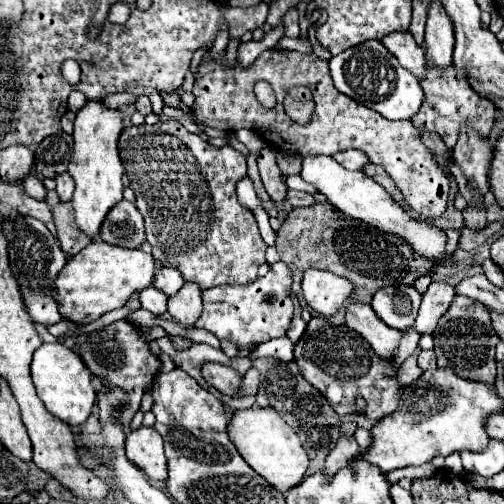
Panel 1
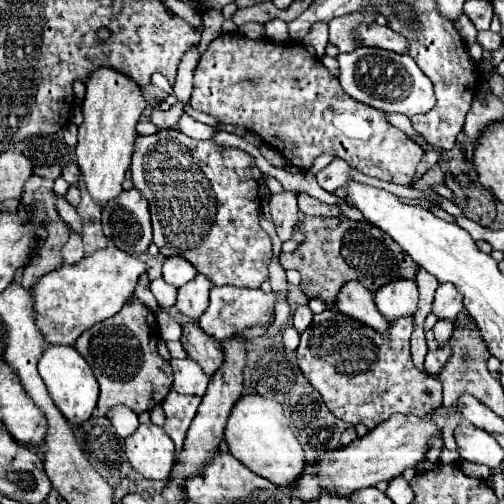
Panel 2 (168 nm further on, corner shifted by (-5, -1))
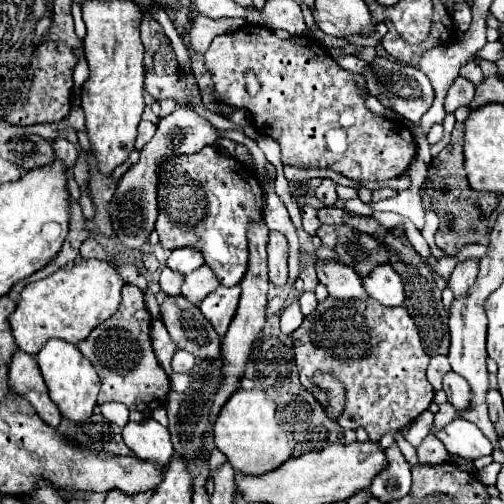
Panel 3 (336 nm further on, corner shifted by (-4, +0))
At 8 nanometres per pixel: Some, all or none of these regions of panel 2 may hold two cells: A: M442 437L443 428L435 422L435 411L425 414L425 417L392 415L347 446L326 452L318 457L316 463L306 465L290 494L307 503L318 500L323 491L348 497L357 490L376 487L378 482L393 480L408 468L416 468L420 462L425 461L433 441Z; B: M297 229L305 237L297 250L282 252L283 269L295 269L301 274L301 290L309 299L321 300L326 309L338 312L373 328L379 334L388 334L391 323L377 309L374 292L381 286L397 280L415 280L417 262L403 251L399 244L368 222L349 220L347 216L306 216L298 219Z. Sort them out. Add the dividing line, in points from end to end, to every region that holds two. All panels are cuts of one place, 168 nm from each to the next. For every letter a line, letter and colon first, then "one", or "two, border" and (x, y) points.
A: one
B: two, border (373, 293), (356, 279), (352, 279), (338, 292), (336, 297), (337, 308)

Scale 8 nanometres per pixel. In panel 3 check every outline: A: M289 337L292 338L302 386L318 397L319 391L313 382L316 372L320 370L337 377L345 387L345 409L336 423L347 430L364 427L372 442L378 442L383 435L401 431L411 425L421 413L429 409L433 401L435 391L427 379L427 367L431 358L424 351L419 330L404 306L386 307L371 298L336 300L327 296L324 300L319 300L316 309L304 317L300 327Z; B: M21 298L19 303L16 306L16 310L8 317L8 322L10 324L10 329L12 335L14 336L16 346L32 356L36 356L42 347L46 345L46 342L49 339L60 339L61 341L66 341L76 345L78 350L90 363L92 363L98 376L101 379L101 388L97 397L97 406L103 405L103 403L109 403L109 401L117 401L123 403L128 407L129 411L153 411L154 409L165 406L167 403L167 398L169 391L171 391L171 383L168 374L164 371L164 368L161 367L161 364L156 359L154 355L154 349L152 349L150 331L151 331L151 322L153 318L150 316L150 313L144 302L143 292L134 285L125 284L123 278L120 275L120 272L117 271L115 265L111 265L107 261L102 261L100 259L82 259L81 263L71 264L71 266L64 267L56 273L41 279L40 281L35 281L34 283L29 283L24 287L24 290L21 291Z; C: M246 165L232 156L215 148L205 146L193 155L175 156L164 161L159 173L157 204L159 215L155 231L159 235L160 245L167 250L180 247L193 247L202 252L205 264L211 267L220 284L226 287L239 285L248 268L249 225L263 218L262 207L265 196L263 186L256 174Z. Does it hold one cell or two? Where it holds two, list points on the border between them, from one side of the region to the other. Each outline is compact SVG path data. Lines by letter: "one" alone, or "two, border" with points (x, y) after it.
A: one
B: two, border (125, 284), (120, 290), (120, 302), (115, 311), (108, 318), (100, 322), (76, 345)
C: one

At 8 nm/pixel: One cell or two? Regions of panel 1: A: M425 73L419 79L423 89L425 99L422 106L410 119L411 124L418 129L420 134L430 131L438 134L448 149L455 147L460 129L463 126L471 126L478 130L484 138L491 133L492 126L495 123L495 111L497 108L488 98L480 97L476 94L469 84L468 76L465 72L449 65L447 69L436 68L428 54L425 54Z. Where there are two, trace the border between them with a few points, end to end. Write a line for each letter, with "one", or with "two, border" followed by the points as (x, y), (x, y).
A: one

